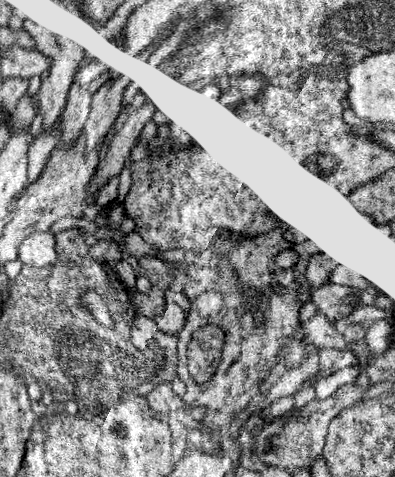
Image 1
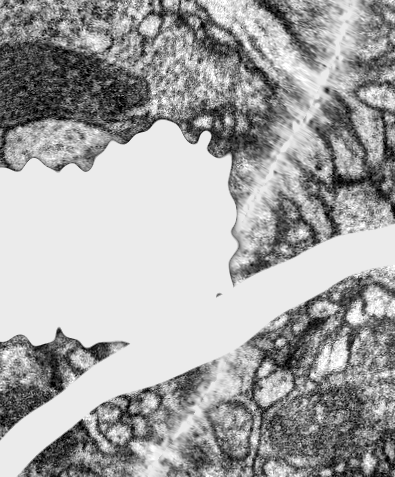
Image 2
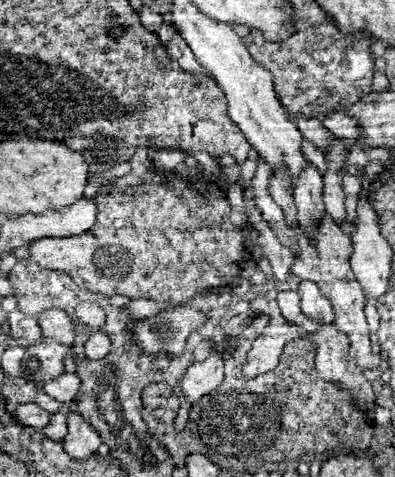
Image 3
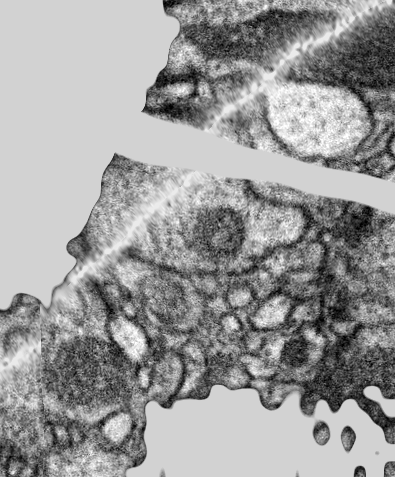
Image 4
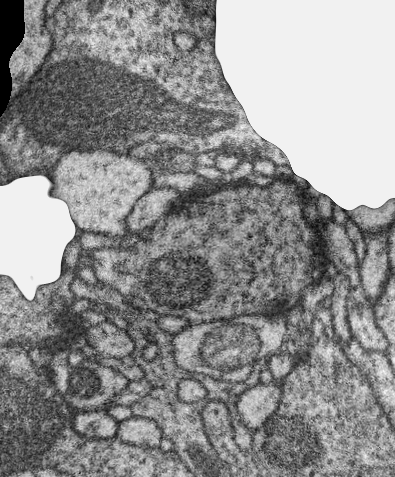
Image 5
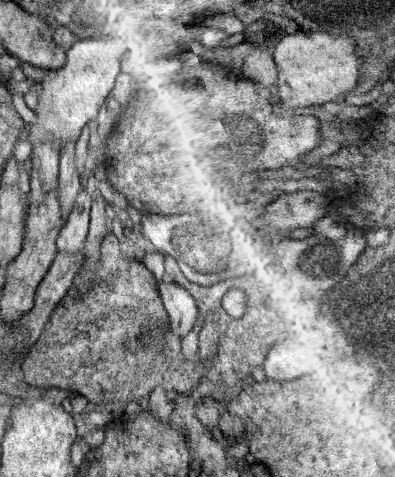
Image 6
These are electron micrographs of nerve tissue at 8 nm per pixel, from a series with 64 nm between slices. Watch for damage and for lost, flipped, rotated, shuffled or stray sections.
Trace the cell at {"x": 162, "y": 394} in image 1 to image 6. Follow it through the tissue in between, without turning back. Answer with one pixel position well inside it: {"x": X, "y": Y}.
{"x": 158, "y": 401}

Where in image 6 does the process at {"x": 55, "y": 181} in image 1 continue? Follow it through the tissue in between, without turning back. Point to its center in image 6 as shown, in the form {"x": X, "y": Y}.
{"x": 44, "y": 221}

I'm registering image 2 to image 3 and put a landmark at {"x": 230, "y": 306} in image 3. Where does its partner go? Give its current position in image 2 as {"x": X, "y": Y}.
{"x": 292, "y": 322}

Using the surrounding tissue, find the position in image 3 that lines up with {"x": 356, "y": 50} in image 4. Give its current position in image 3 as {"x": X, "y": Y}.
{"x": 1, "y": 101}

